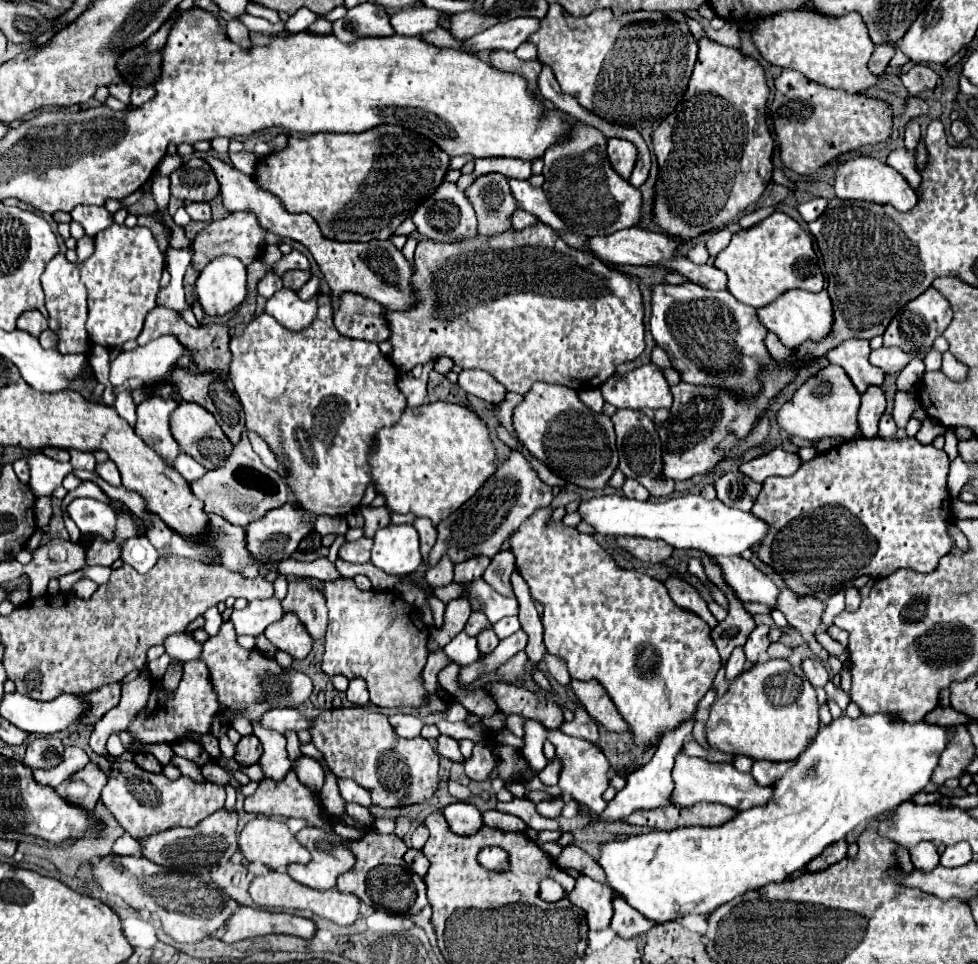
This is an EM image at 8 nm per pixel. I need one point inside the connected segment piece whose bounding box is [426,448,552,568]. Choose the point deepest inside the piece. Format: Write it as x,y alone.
478,528

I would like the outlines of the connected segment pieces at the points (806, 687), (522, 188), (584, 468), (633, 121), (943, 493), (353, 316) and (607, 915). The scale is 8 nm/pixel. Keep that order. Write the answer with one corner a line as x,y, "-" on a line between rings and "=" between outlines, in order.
768,660
754,664
750,670
744,670
728,688
728,692
710,706
710,718
706,722
706,736
710,748
728,754
744,754
752,760
770,760
770,762
788,762
796,760
810,744
810,740
820,730
818,718
818,698
814,686
808,682
800,668
794,668
788,660
=
508,178
508,184
514,200
518,202
518,208
534,214
540,222
548,224
556,232
568,232
568,226
550,208
550,202
542,188
534,188
528,180
516,180
516,178
=
536,382
532,388
524,394
524,400
514,408
514,428
518,434
518,440
528,448
532,456
536,456
540,462
544,462
556,476
562,480
580,486
580,488
604,488
618,468
618,450
616,450
616,436
612,420
606,414
596,414
590,408
586,408
580,398
578,390
570,386
560,384
548,384
548,382
=
550,4
548,14
540,20
540,28
528,36
538,50
538,60
552,68
560,88
574,96
586,110
626,128
636,128
646,140
682,100
692,68
696,64
698,44
686,22
670,20
662,12
630,12
614,16
610,8
598,8
588,16
570,18
560,4
=
880,436
874,438
852,438
846,440
842,444
838,444
836,448
830,448
828,452
818,454
816,458
802,462
802,466
796,470
796,474
786,476
786,478
768,478
764,480
762,492
758,494
754,506
752,506
752,514
760,520
764,520
768,524
768,534
760,540
760,544
752,546
752,552
768,566
772,566
784,580
784,584
796,594
796,596
814,596
820,600
826,600
828,596
836,594
838,590
846,588
848,582
852,582
858,576
868,576
874,580
886,578
892,572
900,570
900,568
912,568
914,572
934,572
940,558
946,556
956,544
948,534
948,526
954,522
952,516
952,498
948,494
948,486
946,486
946,476
948,476
948,466
950,460
946,456
944,450
938,450
934,446
924,446
920,444
916,438
894,438
894,440
886,440
=
344,294
340,298
334,326
342,336
354,340
384,342
390,336
390,328
382,316
382,306
354,294
=
580,876
568,898
572,904
576,904
586,912
590,930
602,930
610,926
614,914
612,908
614,892
612,888
608,888
608,884
600,884
588,876

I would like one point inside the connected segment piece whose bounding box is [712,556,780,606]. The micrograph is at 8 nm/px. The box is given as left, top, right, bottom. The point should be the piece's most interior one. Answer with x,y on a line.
749,584

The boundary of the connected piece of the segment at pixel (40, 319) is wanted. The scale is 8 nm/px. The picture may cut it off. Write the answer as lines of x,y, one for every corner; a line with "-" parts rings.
28,310
18,318
18,328
30,332
32,336
40,336
40,332
48,328
48,320
38,310

